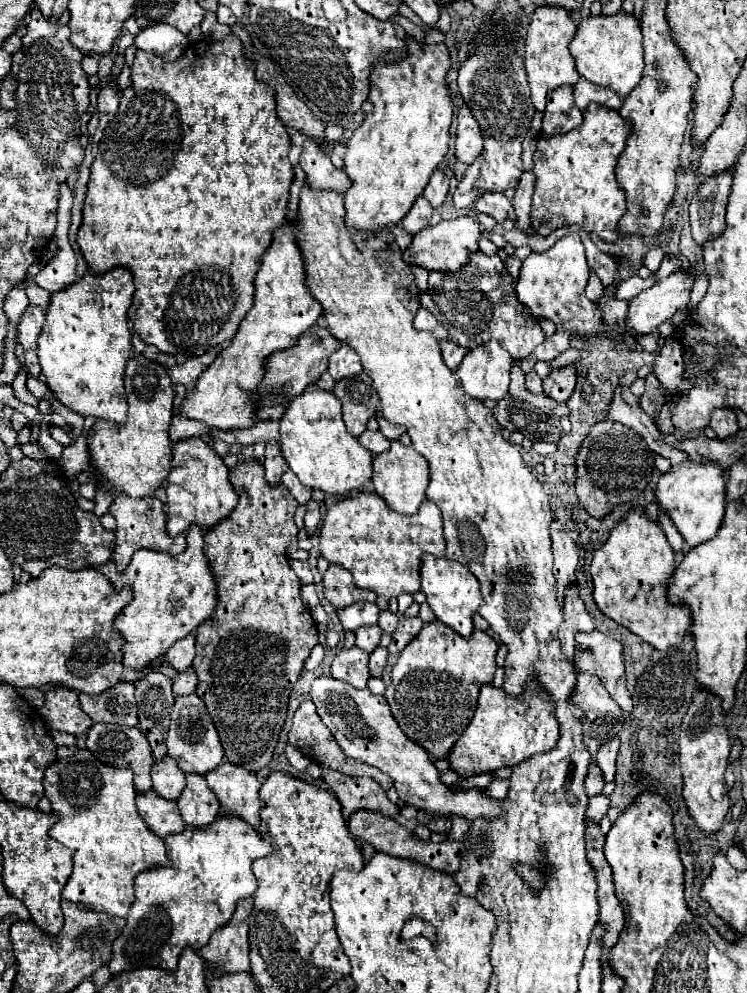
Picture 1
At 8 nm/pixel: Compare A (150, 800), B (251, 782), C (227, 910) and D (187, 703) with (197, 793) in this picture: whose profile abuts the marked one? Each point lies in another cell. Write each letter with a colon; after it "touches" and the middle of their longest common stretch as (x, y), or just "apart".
A: touches (180, 814)
B: touches (213, 794)
C: touches (202, 828)
D: touches (195, 773)

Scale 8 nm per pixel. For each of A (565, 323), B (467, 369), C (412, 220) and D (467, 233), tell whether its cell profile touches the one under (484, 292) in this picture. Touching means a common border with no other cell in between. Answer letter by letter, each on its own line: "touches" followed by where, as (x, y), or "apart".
A: touches (524, 304)
B: touches (499, 344)
C: apart
D: touches (458, 268)

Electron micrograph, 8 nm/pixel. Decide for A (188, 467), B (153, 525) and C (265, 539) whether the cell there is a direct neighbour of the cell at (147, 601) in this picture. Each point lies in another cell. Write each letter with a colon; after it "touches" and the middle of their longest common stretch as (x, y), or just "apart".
A: touches (193, 525)
B: touches (158, 551)
C: touches (213, 580)

